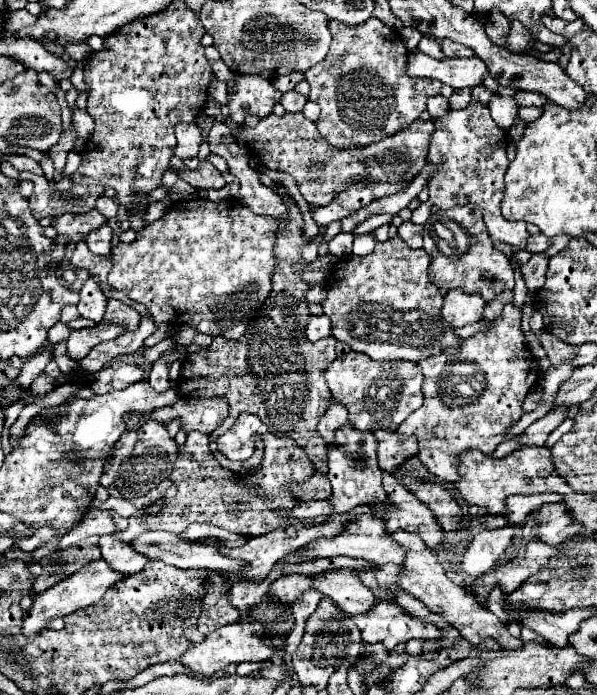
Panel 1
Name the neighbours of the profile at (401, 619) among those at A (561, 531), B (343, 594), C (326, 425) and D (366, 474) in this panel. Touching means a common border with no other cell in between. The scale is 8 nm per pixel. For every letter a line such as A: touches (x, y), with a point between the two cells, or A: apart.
A: apart
B: touches (362, 612)
C: apart
D: apart

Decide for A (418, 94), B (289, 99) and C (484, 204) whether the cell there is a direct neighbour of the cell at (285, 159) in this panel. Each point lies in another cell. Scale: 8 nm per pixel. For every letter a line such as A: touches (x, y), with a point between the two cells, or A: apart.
A: touches (361, 145)
B: touches (293, 112)
C: touches (429, 141)

